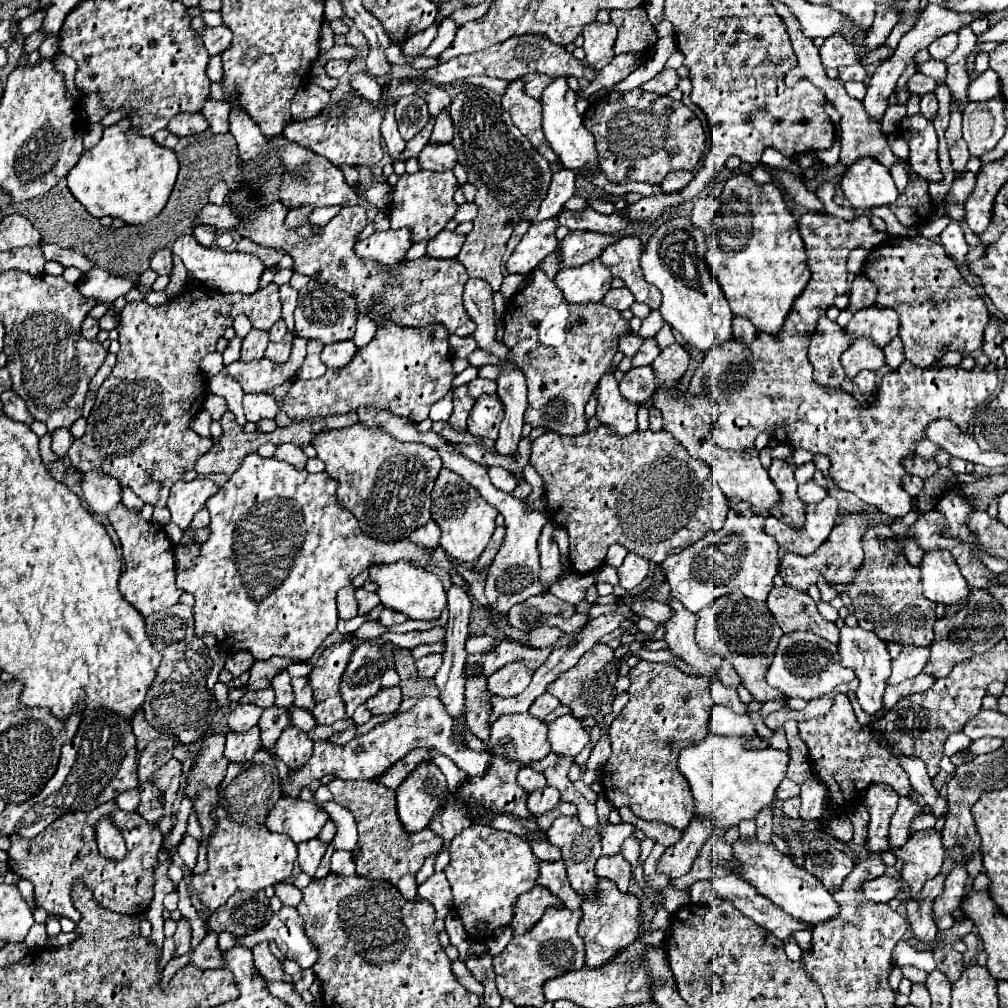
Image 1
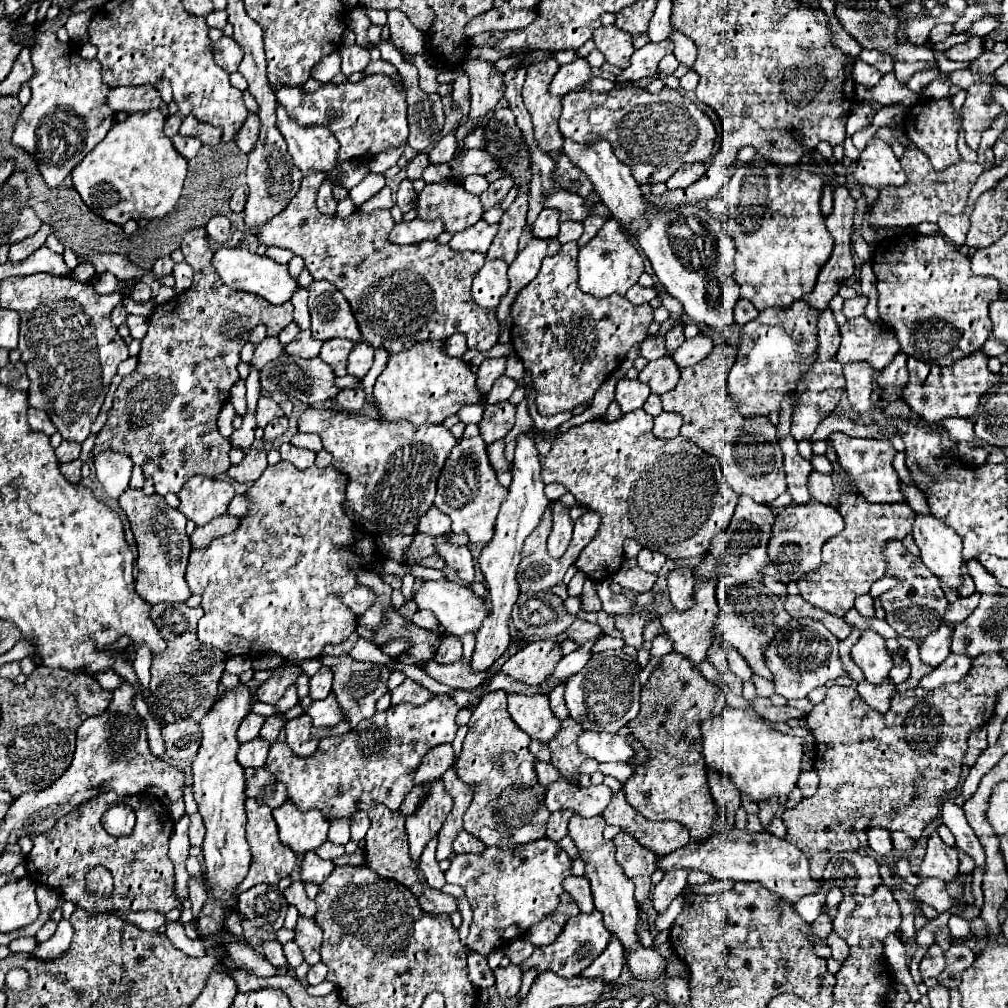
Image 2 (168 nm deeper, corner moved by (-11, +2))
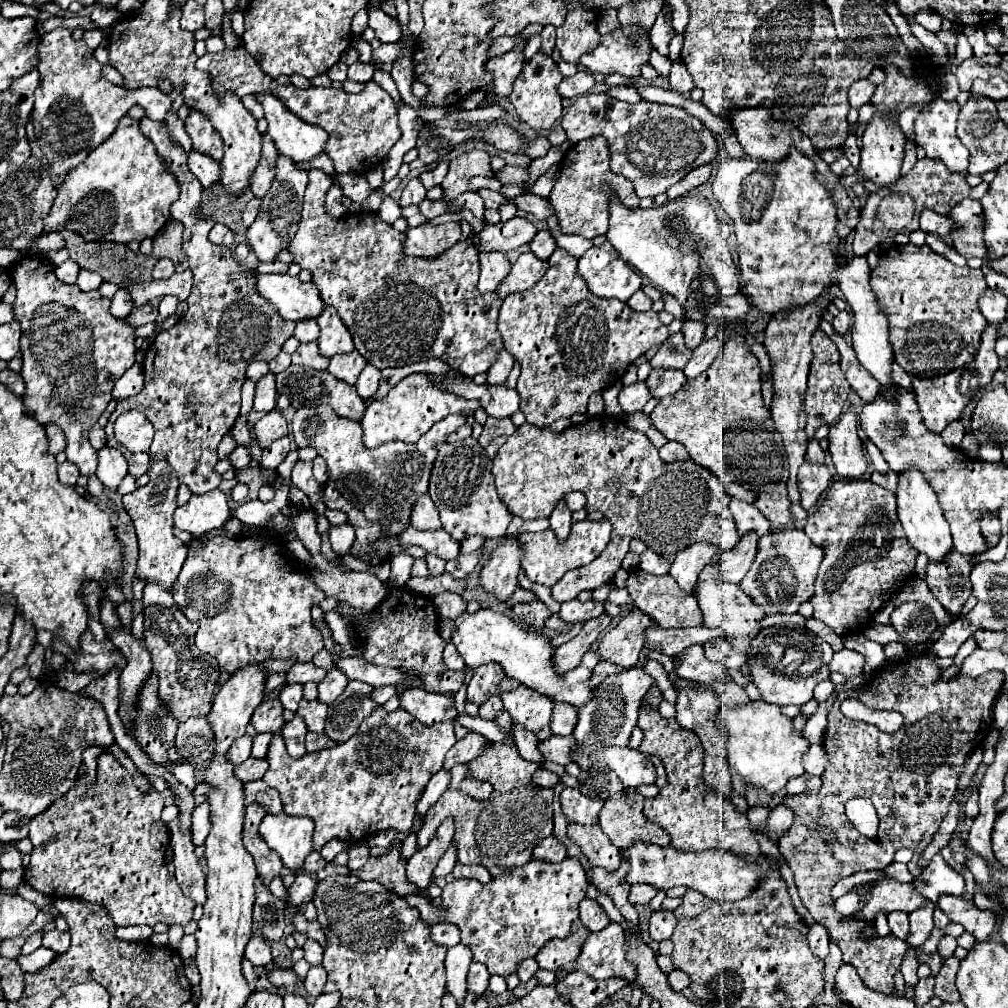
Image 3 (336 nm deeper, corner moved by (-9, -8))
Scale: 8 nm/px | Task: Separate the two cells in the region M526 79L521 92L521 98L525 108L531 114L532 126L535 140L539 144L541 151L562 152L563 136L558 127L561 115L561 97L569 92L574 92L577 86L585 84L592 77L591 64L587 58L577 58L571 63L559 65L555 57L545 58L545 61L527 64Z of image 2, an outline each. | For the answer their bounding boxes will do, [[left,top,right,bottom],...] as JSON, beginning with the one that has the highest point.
[[521,56,564,153],[549,58,592,97]]

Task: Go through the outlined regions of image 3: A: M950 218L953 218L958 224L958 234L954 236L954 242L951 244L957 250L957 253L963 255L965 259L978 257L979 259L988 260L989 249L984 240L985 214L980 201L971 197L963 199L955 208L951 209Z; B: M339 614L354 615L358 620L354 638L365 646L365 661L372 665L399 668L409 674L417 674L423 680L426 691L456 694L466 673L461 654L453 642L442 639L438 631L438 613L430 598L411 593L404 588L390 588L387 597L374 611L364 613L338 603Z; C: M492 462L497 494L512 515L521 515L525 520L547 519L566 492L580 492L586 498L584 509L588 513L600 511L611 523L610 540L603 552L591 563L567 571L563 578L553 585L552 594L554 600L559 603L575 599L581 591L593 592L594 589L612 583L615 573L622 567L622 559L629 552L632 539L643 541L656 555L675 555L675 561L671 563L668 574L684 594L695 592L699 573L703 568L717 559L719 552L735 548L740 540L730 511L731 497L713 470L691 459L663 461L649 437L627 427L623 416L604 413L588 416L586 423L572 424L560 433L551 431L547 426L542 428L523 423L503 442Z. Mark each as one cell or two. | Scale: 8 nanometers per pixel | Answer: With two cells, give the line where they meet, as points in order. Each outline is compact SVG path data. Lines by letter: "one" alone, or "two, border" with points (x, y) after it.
A: one
B: two, border (448, 642), (441, 653), (442, 662), (453, 670), (462, 669)
C: two, border (719, 551), (710, 542), (699, 541), (683, 548), (675, 555)

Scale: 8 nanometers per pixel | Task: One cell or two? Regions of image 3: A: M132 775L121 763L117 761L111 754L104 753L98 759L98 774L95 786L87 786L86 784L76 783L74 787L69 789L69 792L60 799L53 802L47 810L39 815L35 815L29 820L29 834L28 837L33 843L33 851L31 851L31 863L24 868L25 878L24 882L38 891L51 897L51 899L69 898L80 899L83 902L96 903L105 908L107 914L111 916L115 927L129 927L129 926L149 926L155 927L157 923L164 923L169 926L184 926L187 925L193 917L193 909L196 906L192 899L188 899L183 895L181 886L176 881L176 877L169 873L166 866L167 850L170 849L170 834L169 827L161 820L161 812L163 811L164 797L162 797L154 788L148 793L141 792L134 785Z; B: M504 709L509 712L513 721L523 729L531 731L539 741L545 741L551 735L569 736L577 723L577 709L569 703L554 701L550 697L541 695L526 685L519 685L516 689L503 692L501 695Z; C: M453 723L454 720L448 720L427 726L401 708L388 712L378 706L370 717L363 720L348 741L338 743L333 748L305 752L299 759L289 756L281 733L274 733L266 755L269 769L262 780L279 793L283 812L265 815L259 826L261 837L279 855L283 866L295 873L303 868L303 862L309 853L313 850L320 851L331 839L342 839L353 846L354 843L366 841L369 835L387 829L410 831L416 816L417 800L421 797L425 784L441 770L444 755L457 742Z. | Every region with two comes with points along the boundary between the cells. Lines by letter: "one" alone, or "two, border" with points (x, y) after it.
A: one
B: two, border (554, 701), (548, 722), (550, 730), (554, 733)
C: two, border (283, 812), (307, 816), (311, 820), (313, 823), (312, 847), (314, 849)

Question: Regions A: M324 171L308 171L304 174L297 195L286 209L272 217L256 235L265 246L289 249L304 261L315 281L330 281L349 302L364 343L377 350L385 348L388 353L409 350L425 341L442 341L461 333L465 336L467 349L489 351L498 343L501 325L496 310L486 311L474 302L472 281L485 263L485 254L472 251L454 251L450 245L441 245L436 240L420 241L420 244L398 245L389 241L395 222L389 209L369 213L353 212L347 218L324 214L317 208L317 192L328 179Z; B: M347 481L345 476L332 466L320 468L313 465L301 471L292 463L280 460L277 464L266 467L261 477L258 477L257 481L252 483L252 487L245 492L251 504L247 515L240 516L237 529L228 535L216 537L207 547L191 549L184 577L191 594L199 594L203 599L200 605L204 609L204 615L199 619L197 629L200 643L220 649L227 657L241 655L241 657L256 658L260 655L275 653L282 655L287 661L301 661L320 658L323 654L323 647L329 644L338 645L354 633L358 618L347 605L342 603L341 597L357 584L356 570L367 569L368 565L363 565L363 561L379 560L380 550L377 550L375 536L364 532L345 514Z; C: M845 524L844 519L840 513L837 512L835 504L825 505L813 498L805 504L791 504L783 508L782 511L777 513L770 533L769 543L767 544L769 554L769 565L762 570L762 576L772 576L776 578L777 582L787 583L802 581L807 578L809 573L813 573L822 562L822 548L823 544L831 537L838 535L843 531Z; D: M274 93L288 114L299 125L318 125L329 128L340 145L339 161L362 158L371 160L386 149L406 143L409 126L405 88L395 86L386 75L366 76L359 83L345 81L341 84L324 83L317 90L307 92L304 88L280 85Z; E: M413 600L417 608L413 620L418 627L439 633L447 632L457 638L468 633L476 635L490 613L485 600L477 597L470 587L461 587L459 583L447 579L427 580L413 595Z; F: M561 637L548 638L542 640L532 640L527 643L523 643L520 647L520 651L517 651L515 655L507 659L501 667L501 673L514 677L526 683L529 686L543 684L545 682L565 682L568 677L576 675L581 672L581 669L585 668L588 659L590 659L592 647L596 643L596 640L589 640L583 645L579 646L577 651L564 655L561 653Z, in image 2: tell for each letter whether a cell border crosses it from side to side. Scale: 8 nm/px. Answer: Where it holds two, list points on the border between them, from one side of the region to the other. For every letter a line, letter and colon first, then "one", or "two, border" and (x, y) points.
A: one
B: one
C: one
D: one
E: two, border (417, 609), (426, 608), (438, 621), (440, 630)
F: two, border (564, 656), (557, 662), (546, 681)

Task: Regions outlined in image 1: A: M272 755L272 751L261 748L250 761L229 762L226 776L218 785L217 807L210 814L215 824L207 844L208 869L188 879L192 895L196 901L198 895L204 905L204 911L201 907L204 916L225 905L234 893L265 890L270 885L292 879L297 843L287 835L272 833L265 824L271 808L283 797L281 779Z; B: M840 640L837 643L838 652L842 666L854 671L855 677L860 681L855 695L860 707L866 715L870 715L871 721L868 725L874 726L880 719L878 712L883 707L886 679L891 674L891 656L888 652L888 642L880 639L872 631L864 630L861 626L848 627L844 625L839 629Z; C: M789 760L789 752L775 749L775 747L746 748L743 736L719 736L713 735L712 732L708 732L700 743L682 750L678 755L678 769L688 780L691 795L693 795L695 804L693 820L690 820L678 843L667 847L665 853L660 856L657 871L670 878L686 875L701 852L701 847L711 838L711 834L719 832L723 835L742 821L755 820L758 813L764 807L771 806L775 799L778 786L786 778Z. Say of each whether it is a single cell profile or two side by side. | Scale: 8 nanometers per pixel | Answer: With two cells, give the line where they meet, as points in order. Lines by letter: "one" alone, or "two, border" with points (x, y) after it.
A: two, border (217, 806), (221, 806), (232, 819), (244, 826), (264, 824)
B: one
C: two, border (693, 819), (708, 819), (712, 823), (712, 830), (714, 832)

